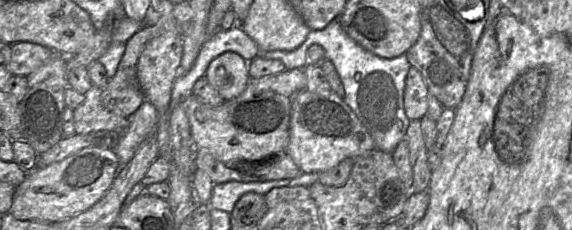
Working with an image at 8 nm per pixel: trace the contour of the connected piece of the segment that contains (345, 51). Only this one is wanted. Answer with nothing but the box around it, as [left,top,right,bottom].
[260,18,411,154]

